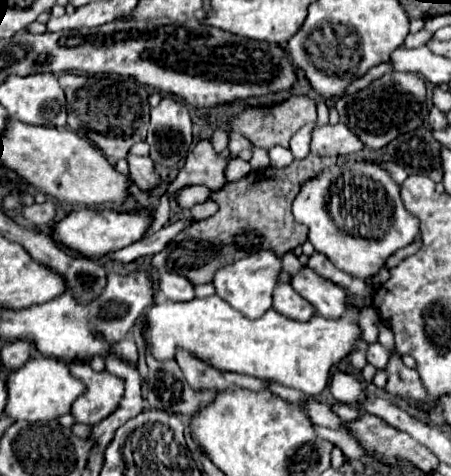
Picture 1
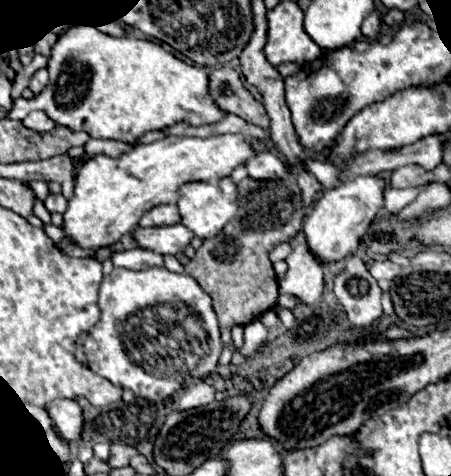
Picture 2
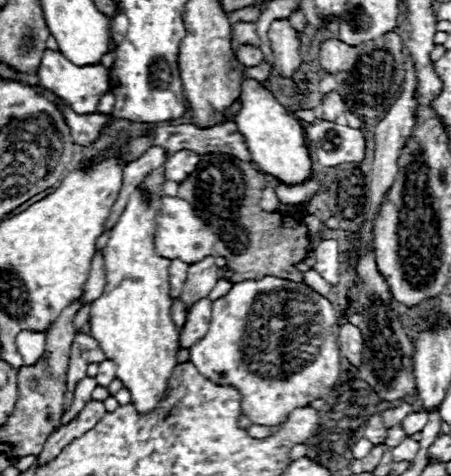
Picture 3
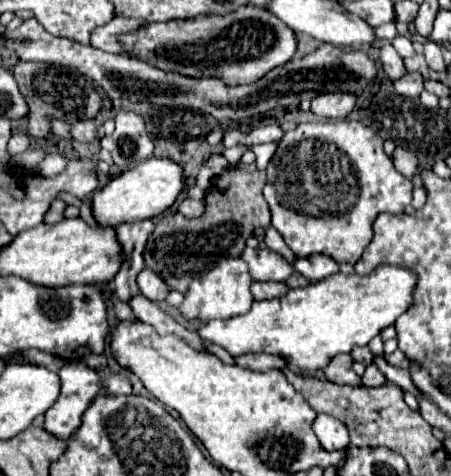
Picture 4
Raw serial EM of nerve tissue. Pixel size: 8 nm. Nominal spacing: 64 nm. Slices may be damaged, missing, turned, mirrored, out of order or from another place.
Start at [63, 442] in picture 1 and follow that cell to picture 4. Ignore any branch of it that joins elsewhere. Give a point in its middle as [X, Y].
[24, 462]

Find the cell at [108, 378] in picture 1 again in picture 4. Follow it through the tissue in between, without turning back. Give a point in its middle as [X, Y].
[79, 385]

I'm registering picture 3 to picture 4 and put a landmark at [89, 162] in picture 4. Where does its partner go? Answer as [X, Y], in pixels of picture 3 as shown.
[304, 99]

